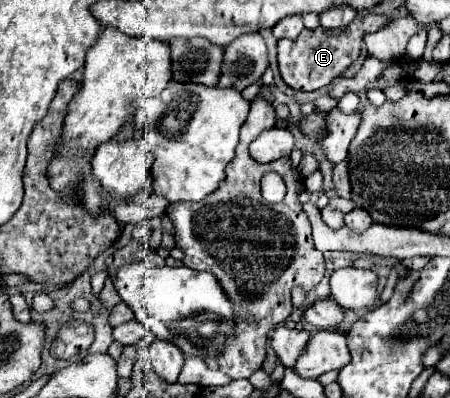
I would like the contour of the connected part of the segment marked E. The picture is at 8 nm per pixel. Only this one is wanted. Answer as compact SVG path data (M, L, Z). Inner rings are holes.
M324 28L302 30L296 40L288 40L288 38L278 40L280 76L294 90L318 90L322 86L330 84L336 76L340 76L358 58L358 54L360 54L360 42L356 38L348 38L348 34L344 30L324 30Z

